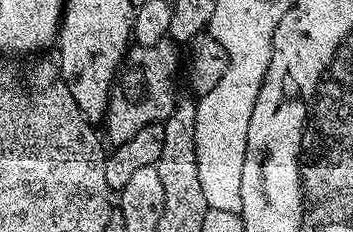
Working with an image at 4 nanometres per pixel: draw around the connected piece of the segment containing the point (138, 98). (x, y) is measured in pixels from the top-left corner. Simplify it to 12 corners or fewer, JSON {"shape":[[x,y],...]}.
{"shape":[[167,38],[127,51],[104,136],[128,142],[176,103],[178,48]]}

